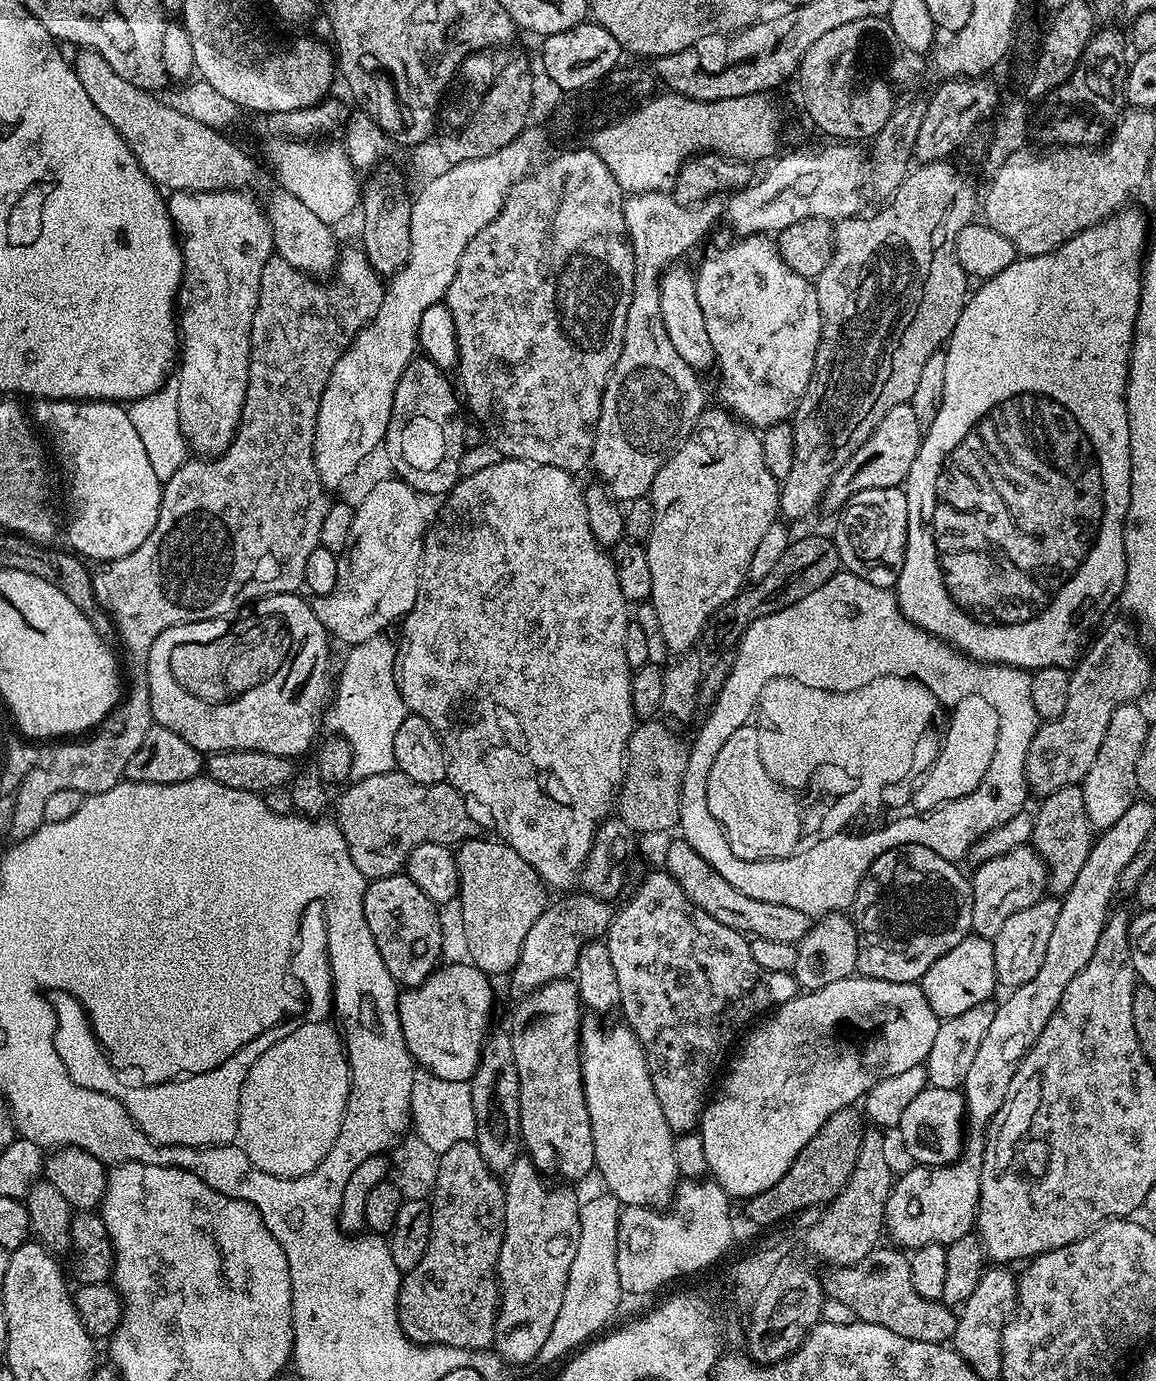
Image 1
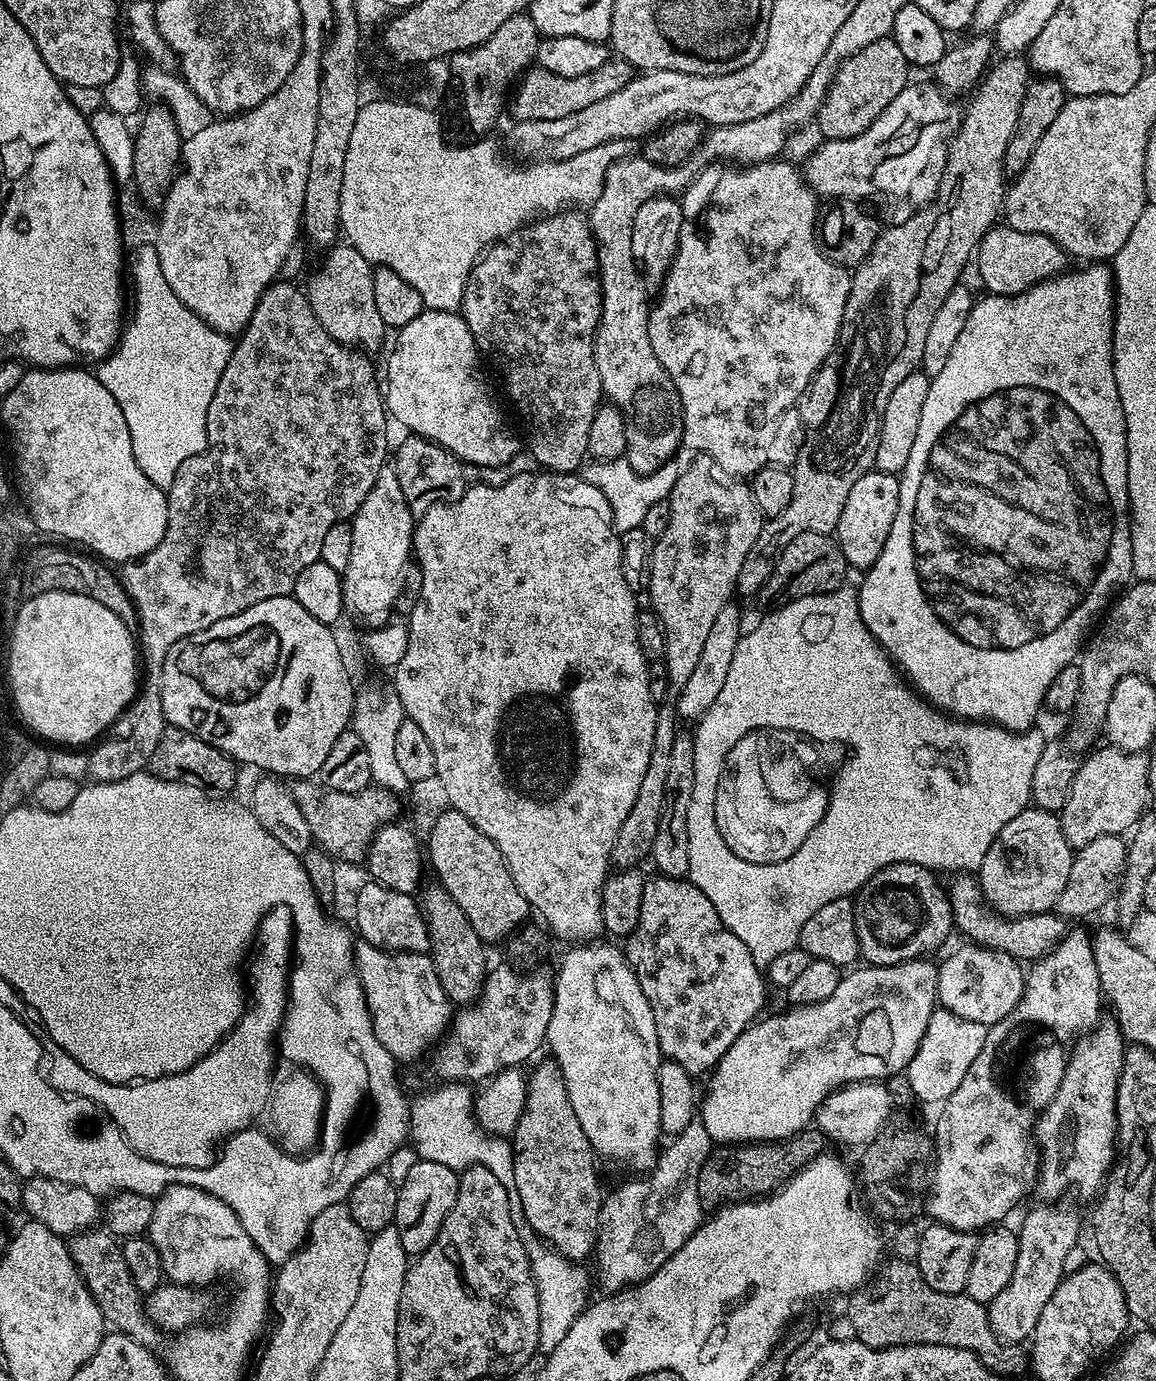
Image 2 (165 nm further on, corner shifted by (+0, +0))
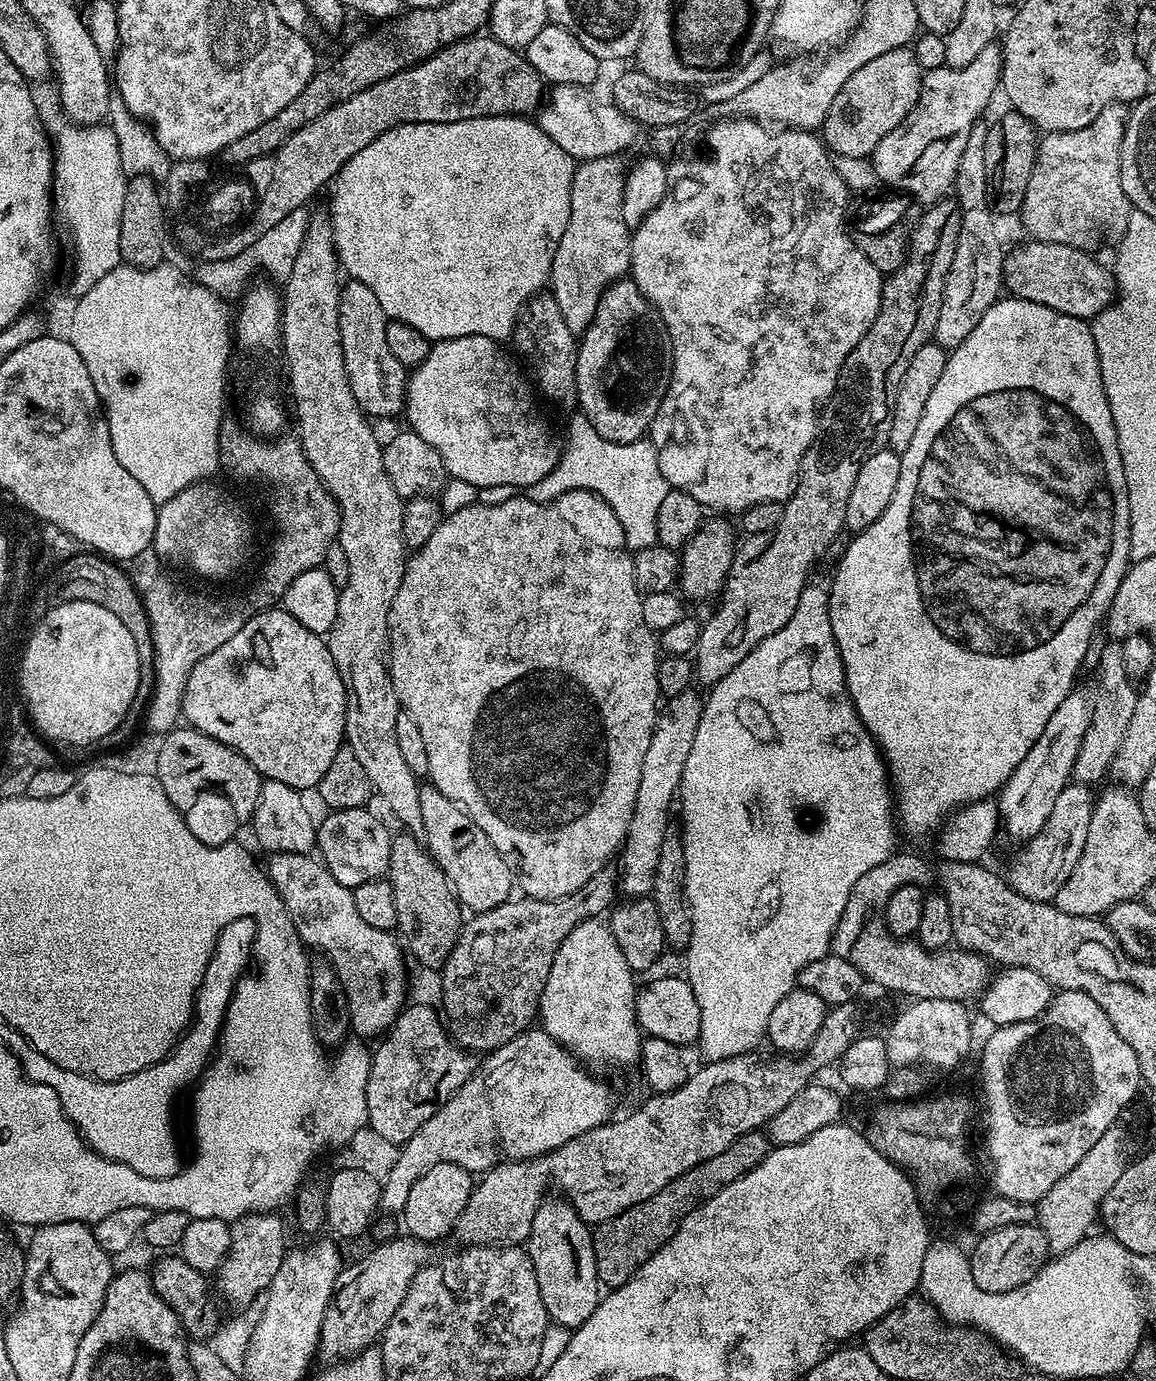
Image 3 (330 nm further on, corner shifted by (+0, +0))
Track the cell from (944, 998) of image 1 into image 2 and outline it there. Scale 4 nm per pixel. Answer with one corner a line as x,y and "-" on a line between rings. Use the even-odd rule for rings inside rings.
968,942
965,945
965,948
950,953
944,961
939,961
936,991
939,1007
958,1014
958,1018
970,1018
970,1022
989,1026
997,1024
1014,1010
1014,1006
1018,1006
1024,993
1025,969
1021,961
1010,954
984,948
981,944

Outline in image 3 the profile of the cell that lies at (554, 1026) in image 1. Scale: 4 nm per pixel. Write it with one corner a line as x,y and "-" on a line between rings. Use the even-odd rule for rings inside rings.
546,1198
538,1206
532,1223
532,1233
526,1241
526,1251
532,1259
534,1274
538,1278
538,1290
542,1294
542,1306
546,1306
548,1319
553,1325
575,1330
594,1314
602,1299
602,1285
594,1262
593,1229
582,1219
567,1200

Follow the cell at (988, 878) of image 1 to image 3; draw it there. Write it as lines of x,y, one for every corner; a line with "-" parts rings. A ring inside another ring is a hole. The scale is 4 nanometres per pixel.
1069,782
1054,801
1046,826
1019,845
1020,853
1009,862
1006,871
1008,885
1015,892
1031,900
1055,901
1062,882
1074,874
1074,866
1078,866
1078,858
1082,858
1082,846
1086,846
1086,830
1090,830
1092,817
1092,791
1087,784

